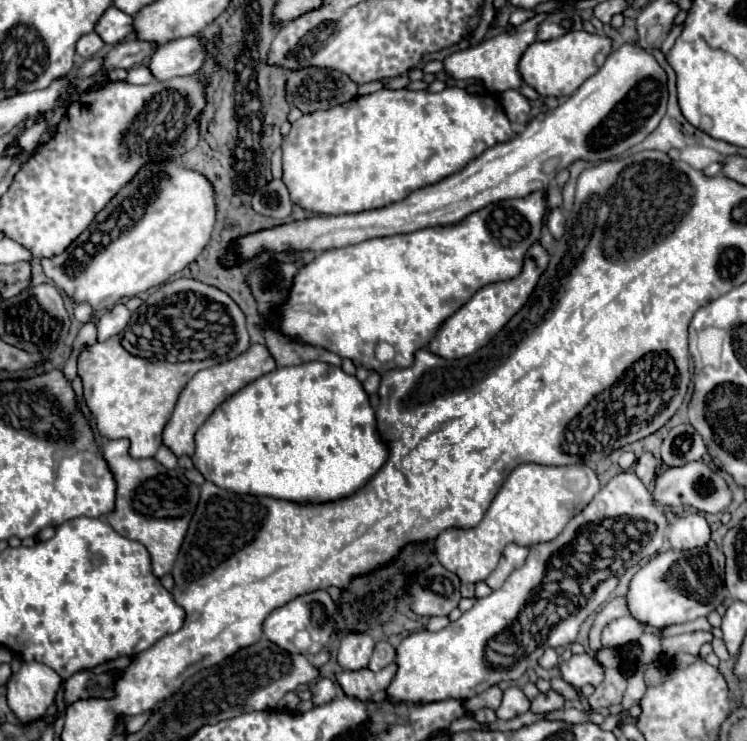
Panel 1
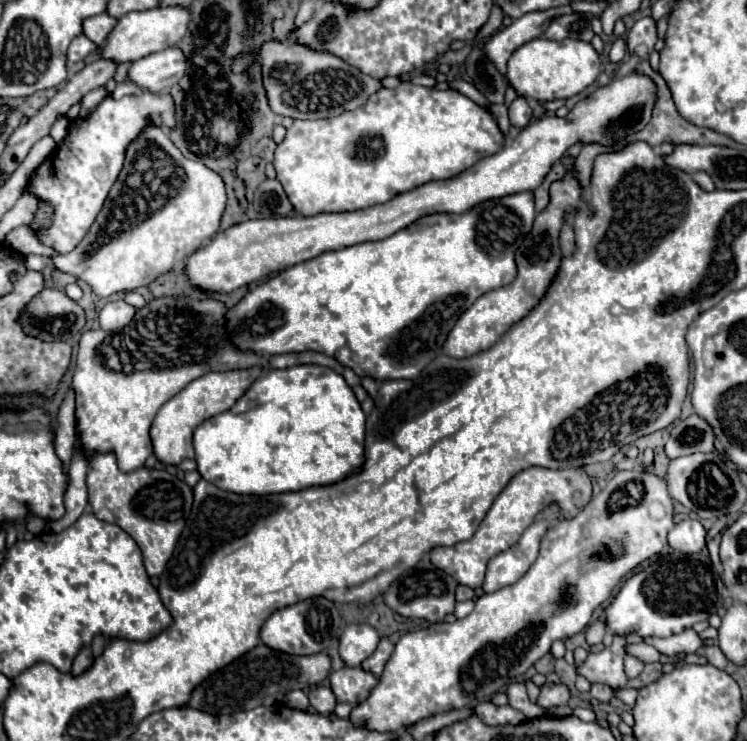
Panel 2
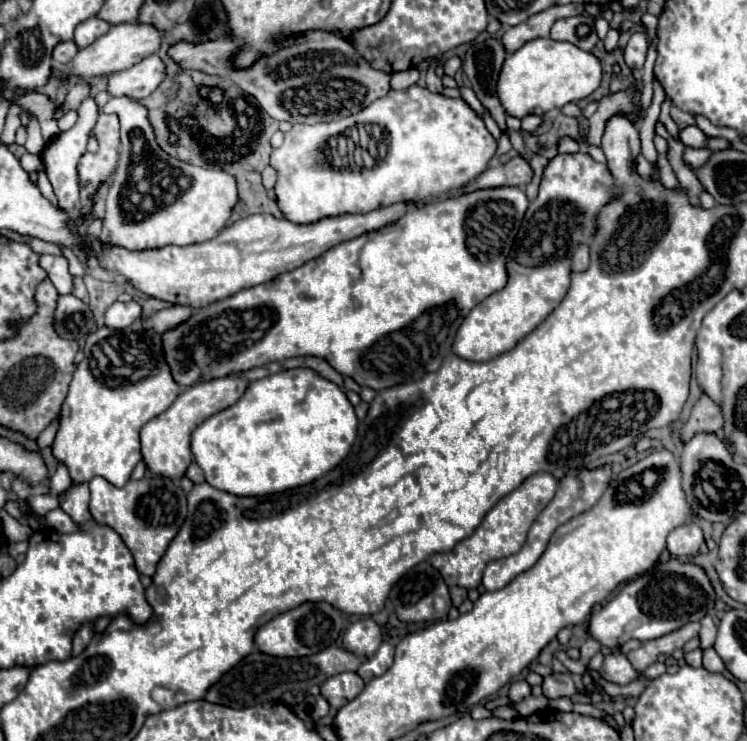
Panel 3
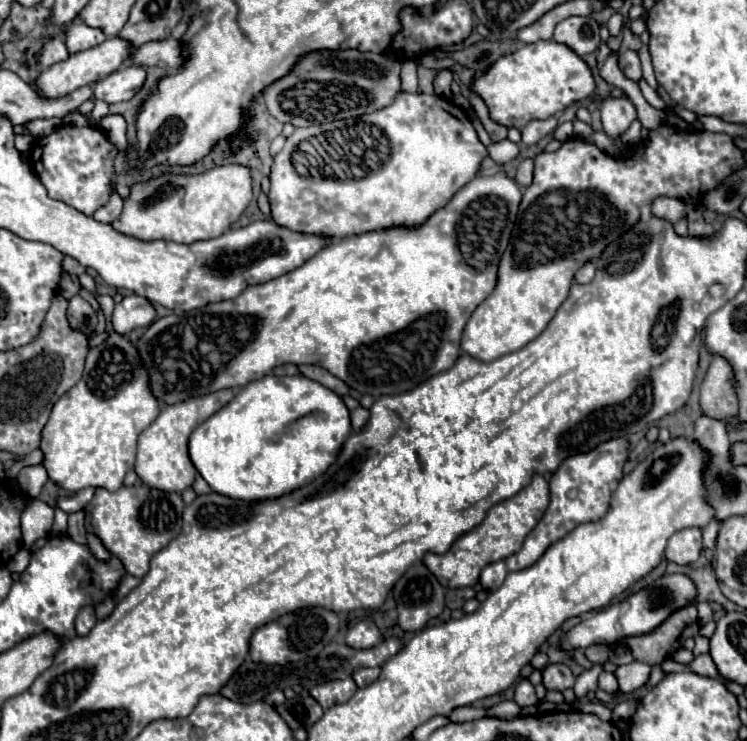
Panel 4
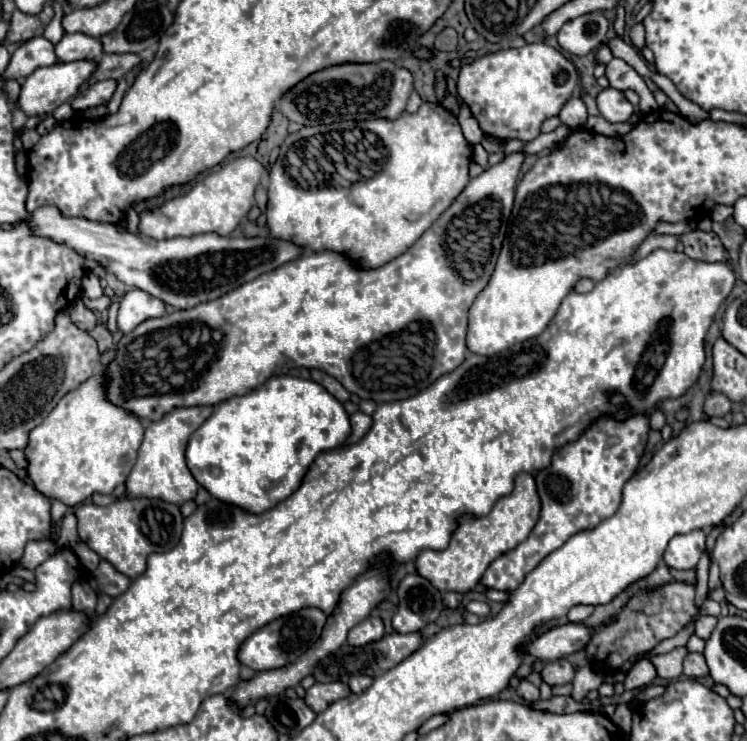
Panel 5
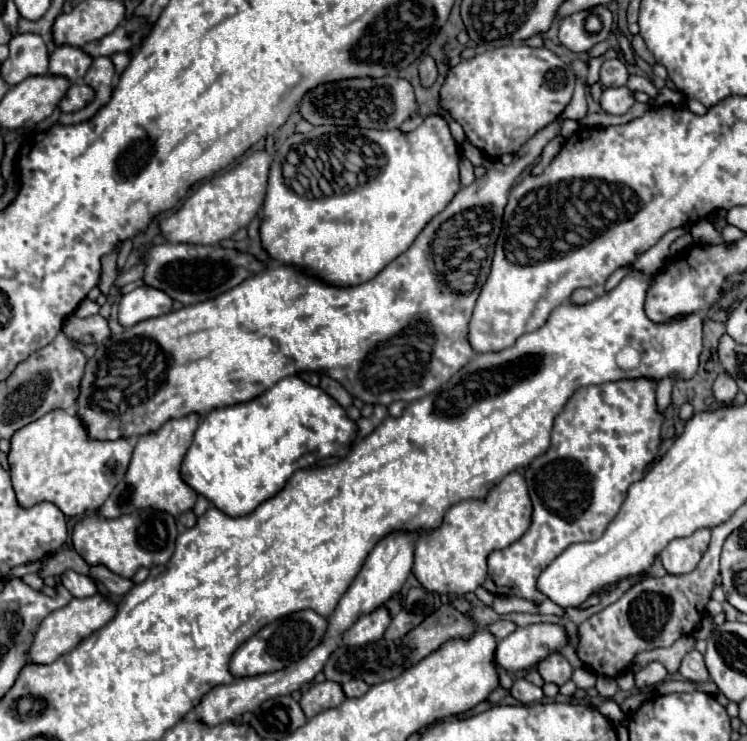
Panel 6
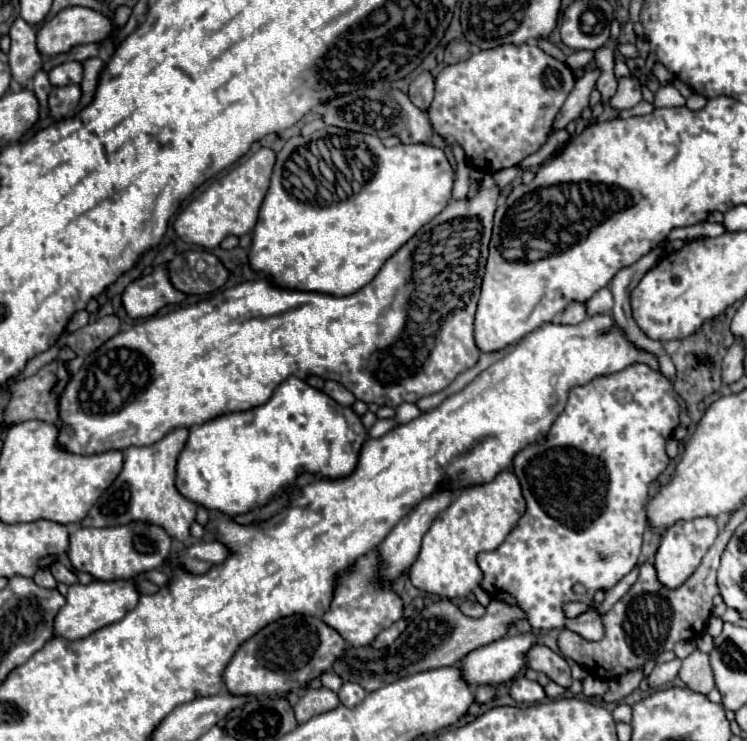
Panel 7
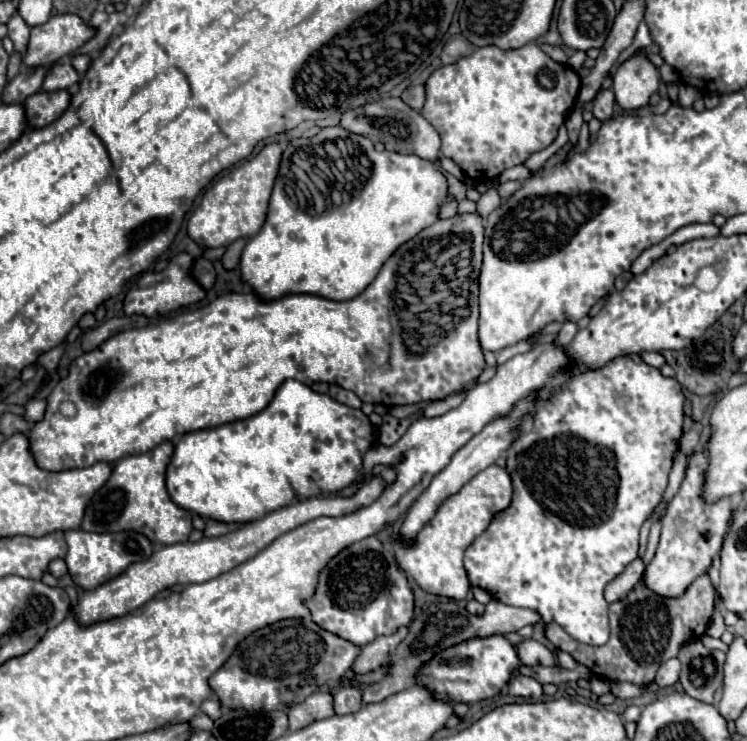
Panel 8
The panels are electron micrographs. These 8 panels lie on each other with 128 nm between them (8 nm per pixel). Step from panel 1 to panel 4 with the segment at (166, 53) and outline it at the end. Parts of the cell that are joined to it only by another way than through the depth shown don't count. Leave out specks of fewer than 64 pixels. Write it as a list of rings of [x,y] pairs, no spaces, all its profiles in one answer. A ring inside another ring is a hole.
[[[120,68],[94,84],[94,100],[104,100],[106,104],[130,100],[142,86],[144,78],[144,68]]]

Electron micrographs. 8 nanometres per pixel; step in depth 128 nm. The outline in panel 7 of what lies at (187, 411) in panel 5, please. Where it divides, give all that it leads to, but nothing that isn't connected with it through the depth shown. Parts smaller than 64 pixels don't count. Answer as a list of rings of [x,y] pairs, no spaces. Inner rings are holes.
[[[178,428],[152,446],[128,448],[124,452],[122,472],[112,482],[112,486],[98,498],[98,502],[92,506],[92,510],[82,520],[80,526],[108,528],[138,520],[164,528],[172,540],[186,542],[190,538],[190,524],[194,522],[196,516],[196,504],[186,500],[174,486],[176,460],[186,444],[186,438],[188,438],[188,430]]]

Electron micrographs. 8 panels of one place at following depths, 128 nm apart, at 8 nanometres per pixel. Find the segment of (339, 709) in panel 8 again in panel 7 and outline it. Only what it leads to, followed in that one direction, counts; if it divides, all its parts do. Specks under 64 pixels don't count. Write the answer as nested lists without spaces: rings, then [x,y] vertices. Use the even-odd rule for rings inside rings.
[[[346,682],[346,684],[342,684],[342,688],[338,690],[338,698],[340,698],[340,702],[346,706],[346,708],[352,708],[352,706],[356,706],[354,704],[354,694],[352,694],[352,684],[354,682]]]

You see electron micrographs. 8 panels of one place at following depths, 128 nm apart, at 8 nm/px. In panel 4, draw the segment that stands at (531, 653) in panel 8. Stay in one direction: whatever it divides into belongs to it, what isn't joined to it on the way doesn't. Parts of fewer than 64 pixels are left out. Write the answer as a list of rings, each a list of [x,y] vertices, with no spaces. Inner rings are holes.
[[[548,664],[546,668],[542,668],[542,678],[544,678],[544,686],[548,690],[566,690],[574,686],[574,674],[566,664]]]

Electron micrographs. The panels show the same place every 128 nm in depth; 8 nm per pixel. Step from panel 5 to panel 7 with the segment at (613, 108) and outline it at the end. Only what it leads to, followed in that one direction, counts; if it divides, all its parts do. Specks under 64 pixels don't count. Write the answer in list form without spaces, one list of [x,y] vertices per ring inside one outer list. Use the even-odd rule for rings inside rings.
[[[634,76],[618,78],[618,90],[610,100],[610,106],[616,110],[626,110],[636,106],[642,100],[642,84]]]

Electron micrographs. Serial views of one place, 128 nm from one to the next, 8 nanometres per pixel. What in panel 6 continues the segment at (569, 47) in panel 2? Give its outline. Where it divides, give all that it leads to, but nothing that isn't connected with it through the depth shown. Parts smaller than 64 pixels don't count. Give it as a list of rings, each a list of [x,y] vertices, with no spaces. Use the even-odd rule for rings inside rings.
[[[504,46],[486,50],[470,60],[452,66],[440,88],[440,108],[446,110],[466,134],[466,140],[476,146],[486,158],[500,160],[502,154],[516,154],[538,130],[554,122],[568,106],[574,92],[574,70],[548,48]]]

